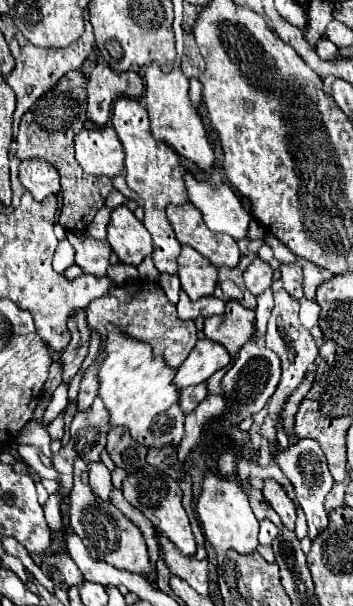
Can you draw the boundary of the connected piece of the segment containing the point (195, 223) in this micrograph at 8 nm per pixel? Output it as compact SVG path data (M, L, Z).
M191 202L183 206L171 204L167 208L167 218L177 234L177 240L181 244L195 248L215 268L221 268L221 266L235 268L239 264L241 254L239 254L237 242L227 234L211 232L203 222L203 214Z

